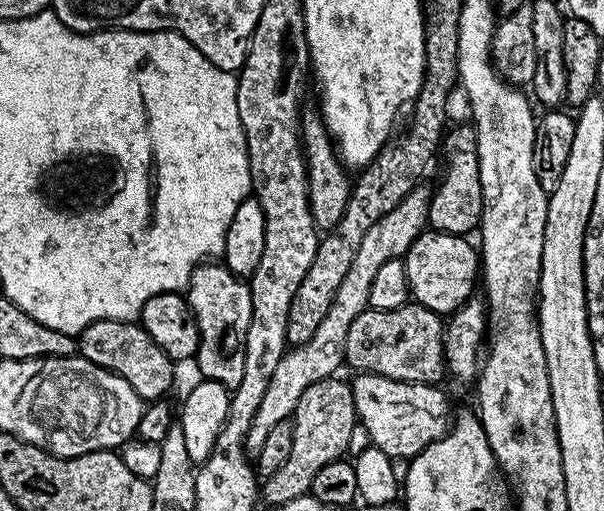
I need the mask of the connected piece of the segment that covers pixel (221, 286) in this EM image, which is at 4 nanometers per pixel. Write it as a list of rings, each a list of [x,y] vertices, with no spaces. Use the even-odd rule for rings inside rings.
[[[204,262],[191,272],[191,280],[187,283],[185,295],[187,304],[193,310],[197,330],[199,331],[199,376],[223,384],[228,390],[241,386],[241,374],[245,374],[245,338],[249,330],[249,322],[253,318],[253,298],[251,285],[246,279],[234,276],[222,262]]]

